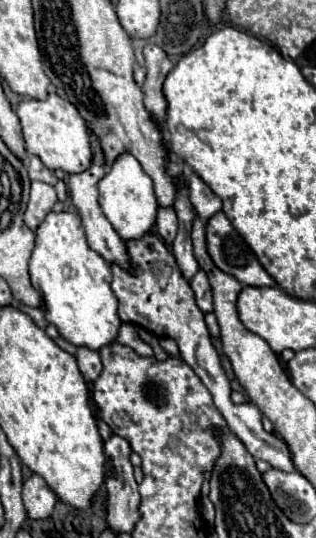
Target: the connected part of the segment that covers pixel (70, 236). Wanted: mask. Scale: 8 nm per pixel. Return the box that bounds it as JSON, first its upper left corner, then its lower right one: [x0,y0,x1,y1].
[30,211,122,351]

